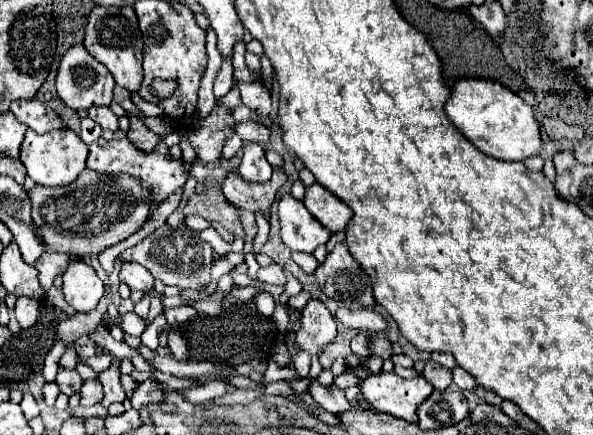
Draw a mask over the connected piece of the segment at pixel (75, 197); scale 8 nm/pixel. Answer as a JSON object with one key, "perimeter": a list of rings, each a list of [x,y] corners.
{"perimeter":[[[85,170],[67,186],[39,186],[27,192],[31,200],[33,226],[43,246],[53,252],[89,258],[135,234],[149,218],[151,190],[131,174],[97,174]]]}

